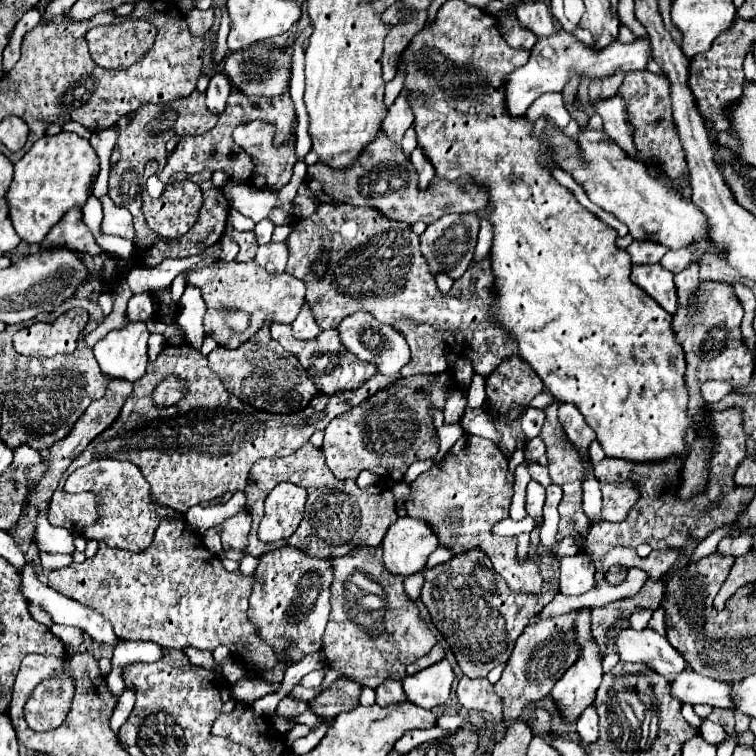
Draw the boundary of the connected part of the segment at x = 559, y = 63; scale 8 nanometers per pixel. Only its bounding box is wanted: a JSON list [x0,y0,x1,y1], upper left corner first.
[503,29,653,115]

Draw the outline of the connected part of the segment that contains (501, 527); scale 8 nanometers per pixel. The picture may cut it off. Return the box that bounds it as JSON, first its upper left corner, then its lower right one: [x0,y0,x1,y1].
[493,516,534,536]

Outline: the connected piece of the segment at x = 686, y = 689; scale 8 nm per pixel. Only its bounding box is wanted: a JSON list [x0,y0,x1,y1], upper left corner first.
[671,669,735,709]

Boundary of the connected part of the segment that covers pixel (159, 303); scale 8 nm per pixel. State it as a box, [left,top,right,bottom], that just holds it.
[151,287,177,325]

